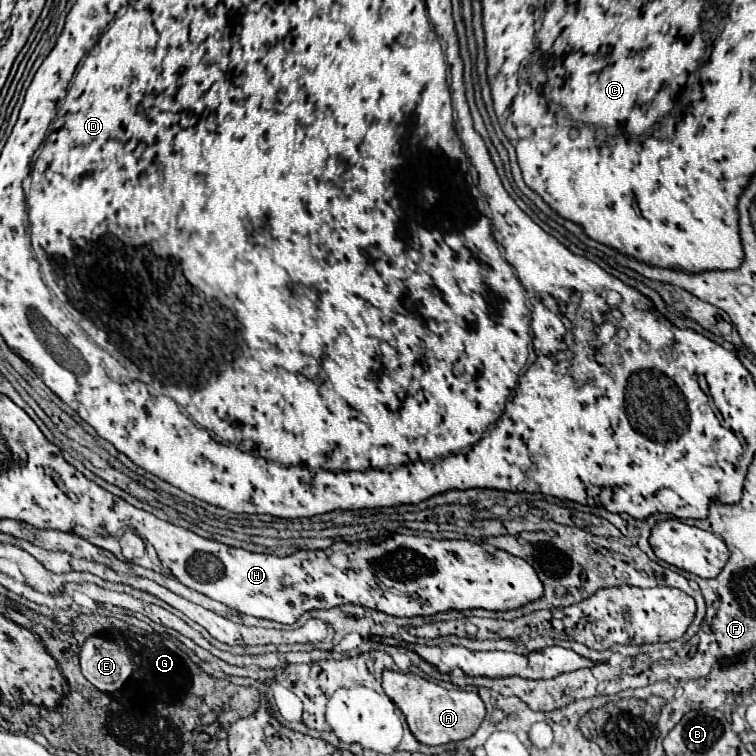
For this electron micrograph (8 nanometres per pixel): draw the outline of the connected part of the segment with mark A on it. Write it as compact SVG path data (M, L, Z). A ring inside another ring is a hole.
M383 671L383 689L405 715L413 737L425 745L445 745L471 737L487 713L485 703L475 691L445 689L415 673Z

